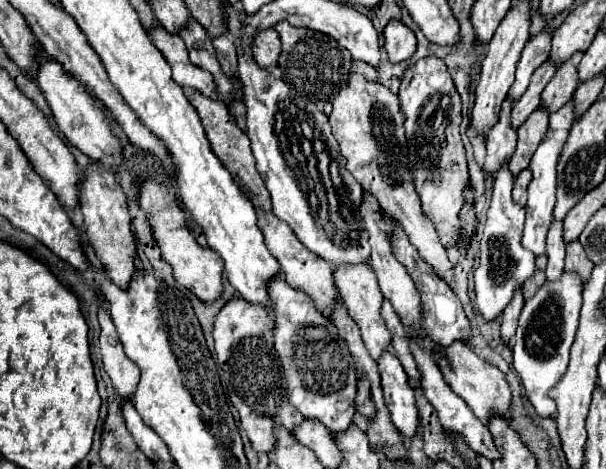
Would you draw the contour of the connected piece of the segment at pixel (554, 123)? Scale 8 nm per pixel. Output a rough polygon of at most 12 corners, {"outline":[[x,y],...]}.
{"outline":[[572,101],[550,115],[530,161],[522,247],[546,251],[556,199],[556,161],[568,137]]}

